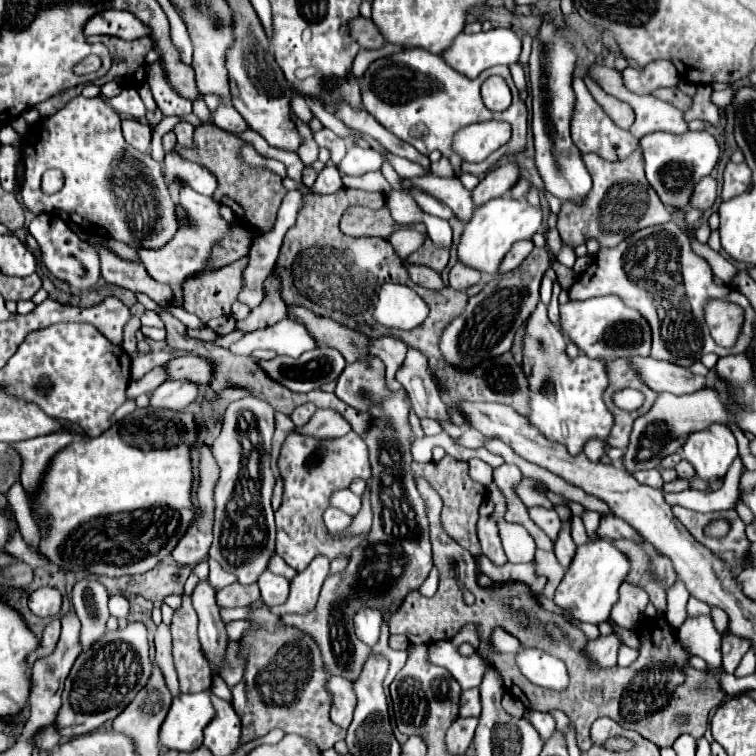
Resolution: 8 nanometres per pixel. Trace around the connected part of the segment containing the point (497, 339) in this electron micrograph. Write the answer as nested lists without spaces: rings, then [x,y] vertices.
[[[534,248],[516,270],[496,274],[492,280],[488,280],[482,292],[470,298],[466,310],[446,326],[440,340],[444,360],[462,368],[472,368],[486,358],[494,358],[508,352],[512,348],[516,330],[528,320],[528,316],[540,302],[538,288],[548,268],[550,262],[546,248]]]

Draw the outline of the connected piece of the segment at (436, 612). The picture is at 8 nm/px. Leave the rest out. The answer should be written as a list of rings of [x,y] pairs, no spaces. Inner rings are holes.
[[[416,476],[416,488],[420,492],[420,496],[424,498],[426,502],[426,516],[428,516],[428,524],[430,524],[430,542],[432,542],[432,554],[434,554],[434,566],[438,568],[438,574],[440,574],[440,582],[438,582],[438,590],[434,596],[422,596],[418,590],[416,592],[410,592],[402,604],[402,608],[392,616],[390,620],[390,632],[392,634],[404,634],[412,644],[430,644],[430,642],[438,642],[438,640],[450,640],[464,624],[468,622],[478,622],[480,624],[480,638],[482,638],[482,654],[490,654],[490,660],[492,664],[502,672],[504,676],[504,688],[506,692],[512,692],[514,696],[518,696],[522,700],[522,704],[528,708],[528,710],[542,710],[542,712],[548,712],[550,708],[558,708],[562,710],[570,720],[572,724],[576,726],[576,732],[578,732],[578,746],[580,750],[588,750],[592,746],[592,738],[590,738],[590,726],[594,720],[598,720],[600,716],[608,716],[608,718],[614,718],[614,722],[618,722],[622,728],[630,728],[630,730],[636,730],[640,732],[644,738],[648,738],[650,742],[654,742],[658,748],[672,748],[674,740],[680,736],[680,734],[690,734],[694,738],[700,738],[704,736],[706,728],[708,728],[708,716],[710,716],[710,710],[714,706],[718,706],[722,700],[724,700],[724,692],[720,692],[720,685],[718,684],[718,676],[708,676],[700,670],[694,670],[686,664],[686,660],[690,658],[688,652],[678,644],[678,638],[676,638],[676,632],[666,624],[666,622],[660,622],[660,638],[656,638],[651,631],[647,629],[641,629],[639,633],[640,640],[640,656],[636,662],[632,662],[628,668],[620,668],[620,666],[612,666],[612,668],[594,668],[590,664],[590,658],[586,656],[586,636],[580,628],[574,628],[572,624],[564,622],[560,616],[556,616],[554,612],[546,612],[538,602],[536,598],[532,596],[532,590],[524,584],[508,584],[504,588],[480,588],[476,578],[474,578],[474,568],[472,568],[472,556],[466,548],[462,548],[460,544],[456,544],[442,528],[440,524],[440,508],[442,508],[442,500],[440,496],[434,492],[434,488],[422,478],[422,476]],[[496,626],[502,626],[506,628],[510,634],[514,634],[520,644],[524,648],[540,648],[542,652],[548,652],[556,658],[560,658],[566,668],[568,668],[568,676],[570,676],[570,682],[568,682],[568,688],[562,690],[562,692],[554,692],[554,690],[548,690],[548,688],[542,688],[542,686],[536,686],[532,682],[528,682],[528,678],[520,672],[516,660],[512,654],[492,654],[490,646],[488,646],[488,640],[486,636],[490,636],[490,628],[496,628]],[[668,672],[682,672],[684,674],[684,682],[676,688],[670,690],[670,700],[668,700]],[[622,694],[624,694],[624,714],[620,714],[620,702],[622,702]],[[676,714],[686,714],[690,718],[688,724],[684,726],[676,726],[674,724],[674,716]]]

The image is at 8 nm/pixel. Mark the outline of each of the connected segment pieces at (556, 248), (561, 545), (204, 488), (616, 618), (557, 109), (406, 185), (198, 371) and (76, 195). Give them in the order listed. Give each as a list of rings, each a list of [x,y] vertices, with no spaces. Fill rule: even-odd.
[[[546,230],[546,242],[548,242],[548,248],[554,256],[558,256],[558,252],[562,250],[562,240],[560,240],[560,234],[556,230]]]
[[[570,518],[564,522],[562,526],[562,532],[558,534],[558,540],[554,544],[554,552],[556,552],[556,558],[558,562],[562,564],[562,568],[566,570],[568,564],[572,562],[574,558],[574,550],[576,550],[576,544],[572,542],[572,536],[570,536]]]
[[[200,446],[200,482],[196,490],[198,516],[192,520],[190,528],[172,550],[172,556],[178,564],[196,566],[208,558],[212,544],[212,526],[214,526],[214,486],[218,482],[218,464],[210,452],[210,446]]]
[[[624,582],[620,586],[620,598],[614,604],[610,618],[622,628],[634,628],[640,624],[640,614],[644,612],[646,604],[648,604],[648,594],[644,592],[644,588]]]
[[[546,22],[532,44],[530,54],[530,90],[532,90],[532,128],[536,148],[536,168],[548,192],[560,200],[582,202],[592,188],[590,174],[580,158],[580,150],[570,138],[570,116],[574,108],[572,70],[576,62],[574,48],[562,38],[562,32]]]
[[[430,174],[430,176],[412,178],[412,180],[406,178],[400,184],[402,184],[404,192],[418,188],[418,190],[438,198],[440,202],[450,206],[462,222],[468,222],[474,212],[474,202],[470,200],[470,190],[466,190],[458,178],[440,178],[440,176]]]
[[[182,354],[178,358],[172,358],[164,366],[164,372],[166,372],[168,380],[192,380],[196,384],[204,384],[206,386],[210,382],[212,364],[208,360],[198,358],[198,356]]]
[[[102,96],[72,98],[56,114],[40,118],[22,136],[22,164],[24,164],[24,186],[20,190],[22,204],[32,214],[50,214],[52,210],[66,210],[74,224],[78,224],[88,234],[98,234],[102,238],[114,238],[134,248],[162,248],[178,230],[176,202],[170,196],[168,184],[162,174],[162,164],[150,154],[130,148],[120,130],[120,116],[106,104]],[[48,168],[58,168],[64,174],[64,186],[56,194],[44,194],[40,188],[40,178]]]

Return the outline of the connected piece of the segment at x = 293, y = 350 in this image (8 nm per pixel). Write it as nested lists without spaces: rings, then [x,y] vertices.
[[[284,318],[274,326],[248,332],[242,340],[232,344],[234,354],[252,354],[254,350],[272,350],[278,356],[298,358],[304,352],[316,348],[314,338],[302,328],[302,324]]]

